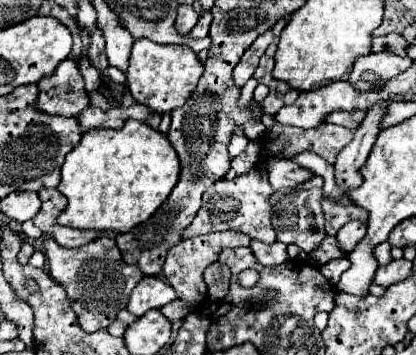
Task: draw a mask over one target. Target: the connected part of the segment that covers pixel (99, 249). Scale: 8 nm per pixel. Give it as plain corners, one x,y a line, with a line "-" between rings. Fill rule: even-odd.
44,236
44,252
50,260
50,276
66,288
72,308
78,314
78,322
86,332
108,328
116,314
126,308
132,288
142,280
140,268
122,260
112,238
98,238
82,248
64,248
54,244
54,238

